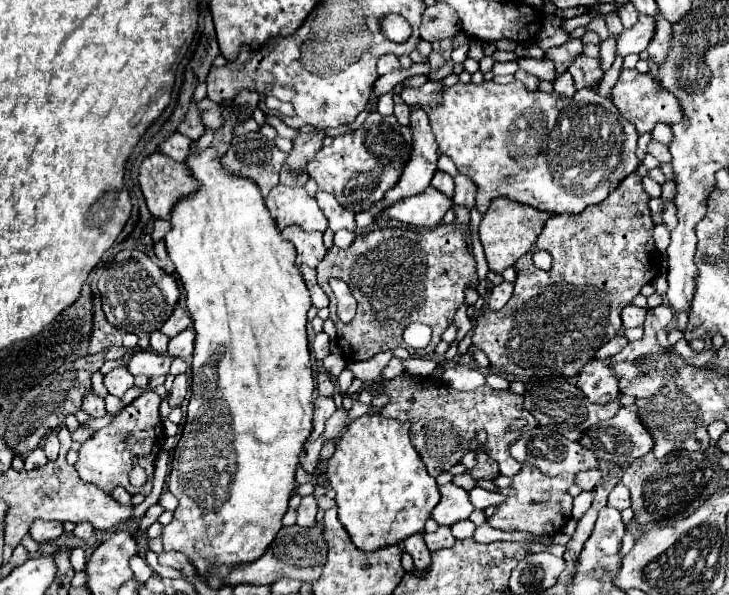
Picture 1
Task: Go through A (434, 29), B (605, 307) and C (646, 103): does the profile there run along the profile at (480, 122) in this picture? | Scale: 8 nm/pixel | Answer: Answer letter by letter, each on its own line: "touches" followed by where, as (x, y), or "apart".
A: apart
B: touches (595, 203)
C: touches (623, 115)

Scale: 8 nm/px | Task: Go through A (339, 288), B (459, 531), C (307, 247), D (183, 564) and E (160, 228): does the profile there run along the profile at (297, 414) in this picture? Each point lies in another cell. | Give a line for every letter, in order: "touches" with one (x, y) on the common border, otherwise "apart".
A: apart
B: apart
C: touches (292, 245)
D: touches (186, 555)
E: touches (169, 230)

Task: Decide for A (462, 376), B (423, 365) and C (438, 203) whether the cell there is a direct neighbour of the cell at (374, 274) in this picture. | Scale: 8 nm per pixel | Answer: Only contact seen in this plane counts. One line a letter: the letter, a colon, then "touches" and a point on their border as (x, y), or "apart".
A: apart
B: touches (417, 355)
C: touches (425, 228)

